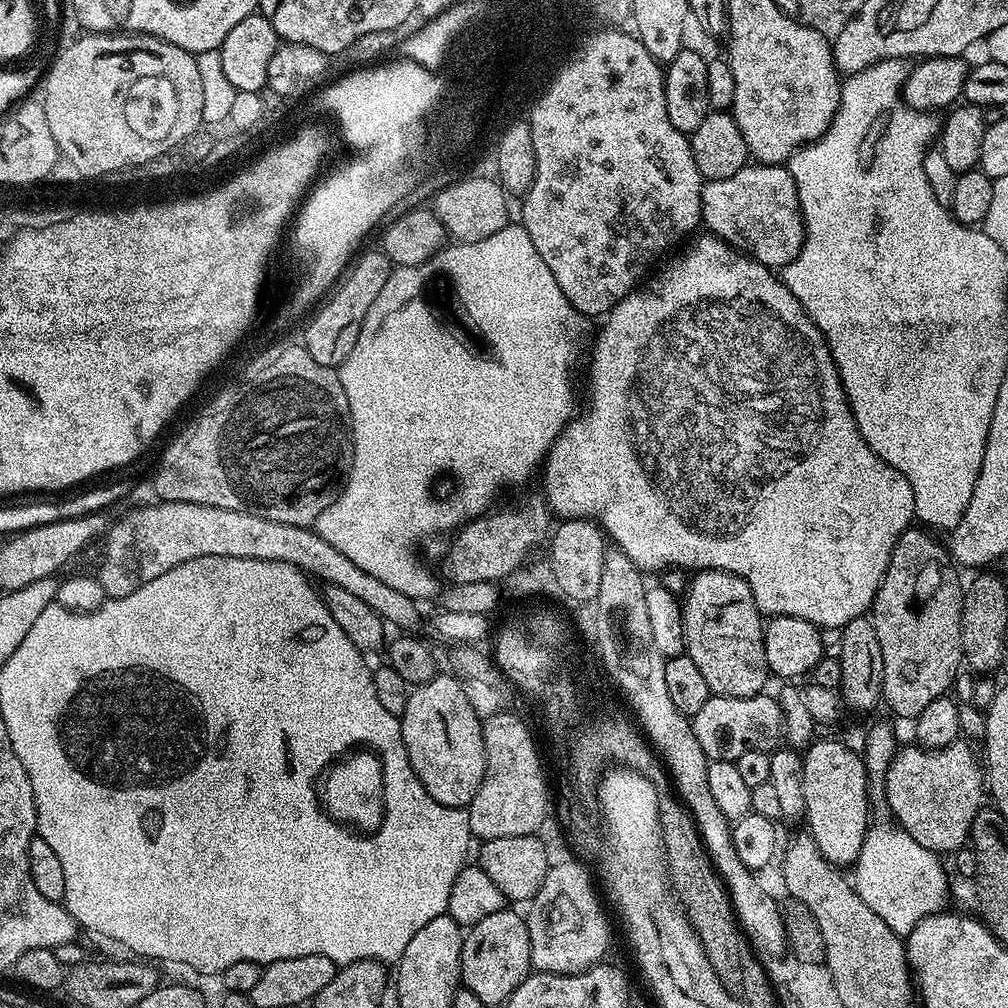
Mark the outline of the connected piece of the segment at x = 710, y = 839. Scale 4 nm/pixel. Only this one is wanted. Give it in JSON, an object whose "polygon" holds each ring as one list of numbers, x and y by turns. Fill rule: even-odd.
{"polygon":[[714,803,714,808,708,810,706,806,700,806,698,810,691,808,689,810,692,817,695,818,696,828,703,838,704,848,707,850,712,864,715,865,717,872,728,889,732,902,732,908,736,912,737,919,741,924,741,929,747,936,749,943,762,953,770,950,772,954,780,954,787,947,787,932,784,926,784,919,779,903,760,886,754,878,753,869,744,866,742,858,734,848,731,821,728,821,722,810],[762,951,762,952,761,952]]}

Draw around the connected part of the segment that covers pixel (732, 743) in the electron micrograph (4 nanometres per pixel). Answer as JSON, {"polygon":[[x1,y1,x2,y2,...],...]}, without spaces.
{"polygon":[[761,694,746,698,730,698,729,696,709,695,706,706,698,710,690,719,694,738,698,738,698,746,709,761,731,760,742,758,750,750,768,752,781,743,784,735,786,717,775,695]]}

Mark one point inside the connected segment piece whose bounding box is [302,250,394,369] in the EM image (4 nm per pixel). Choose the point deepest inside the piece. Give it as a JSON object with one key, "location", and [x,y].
{"location":[330,337]}

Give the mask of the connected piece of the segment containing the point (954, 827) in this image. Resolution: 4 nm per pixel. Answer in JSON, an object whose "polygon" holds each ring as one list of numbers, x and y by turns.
{"polygon":[[961,738,941,748,901,747,884,772,883,803,888,804,889,810,892,811,891,819,903,828,906,834,910,834,914,842,926,846,926,850,937,854,956,854,969,843,972,823,986,800,986,772,982,767,981,757,978,752,976,757,971,746,973,747,967,739]]}

